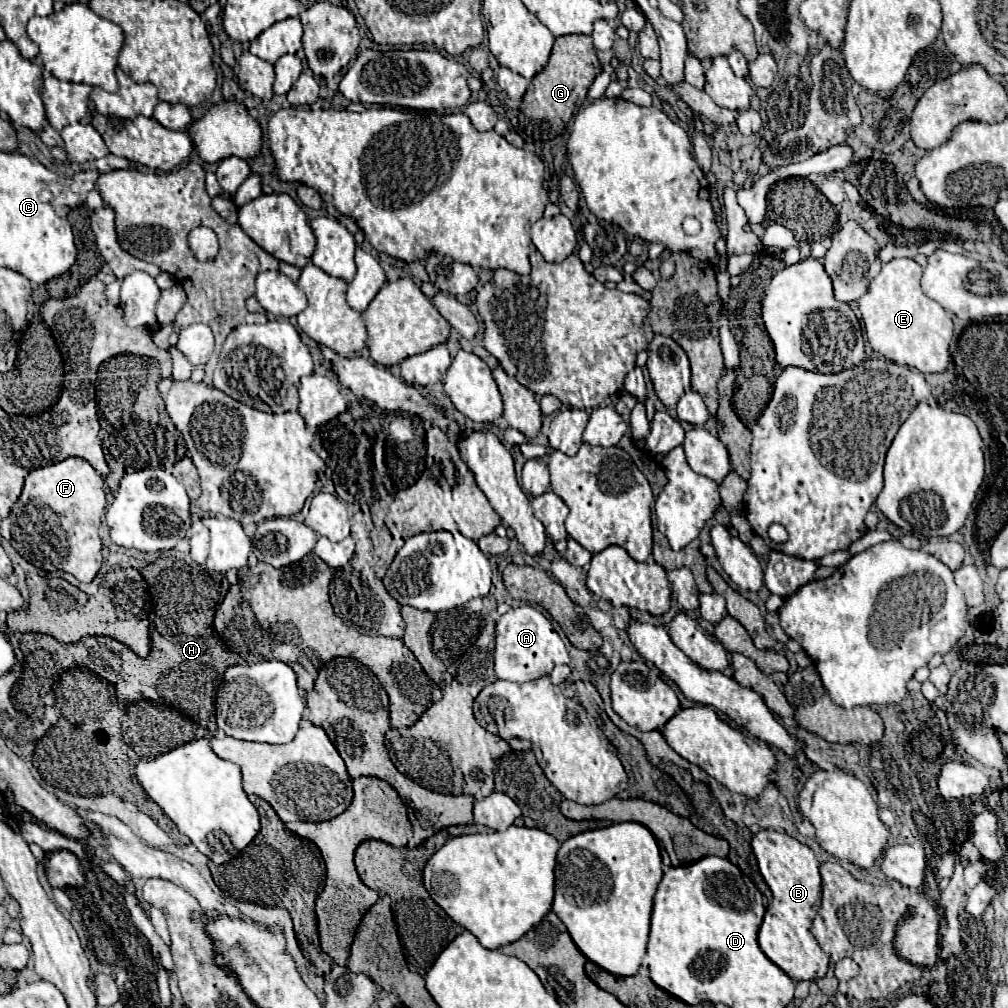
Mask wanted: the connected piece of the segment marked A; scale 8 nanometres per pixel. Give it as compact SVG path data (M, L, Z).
M525 604L509 610L497 622L497 646L494 650L494 671L497 678L511 682L529 682L547 676L557 664L567 664L569 654L555 632L553 624L533 606Z

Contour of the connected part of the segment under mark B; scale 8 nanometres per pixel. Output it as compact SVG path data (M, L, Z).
M759 830L753 836L753 854L759 870L773 892L773 900L767 906L765 918L759 930L759 946L765 956L775 962L793 980L819 980L827 972L829 956L821 950L819 942L809 932L821 899L821 864L811 848L777 830Z

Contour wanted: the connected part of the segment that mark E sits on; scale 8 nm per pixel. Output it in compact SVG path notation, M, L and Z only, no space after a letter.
M893 258L891 262L883 264L883 270L879 276L875 276L869 284L869 290L859 300L859 310L863 314L865 334L871 344L871 348L885 356L887 360L893 360L897 364L905 364L909 368L917 368L919 372L945 372L949 366L951 354L949 354L949 342L953 336L953 320L947 310L943 310L935 300L927 298L919 286L921 278L921 266L911 258Z

